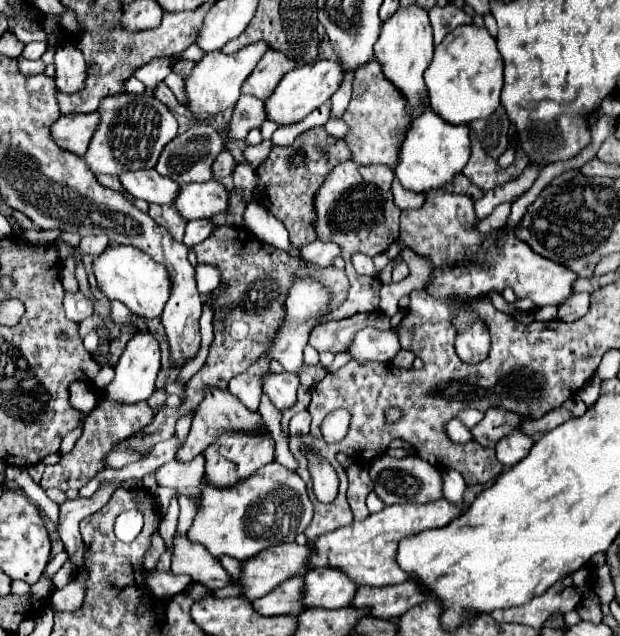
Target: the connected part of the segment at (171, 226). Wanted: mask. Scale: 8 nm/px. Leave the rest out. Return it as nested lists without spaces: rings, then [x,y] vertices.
[[[150,204],[148,216],[150,216],[158,226],[166,228],[176,242],[182,242],[182,238],[184,238],[184,228],[186,228],[188,220],[176,210],[176,206]]]

